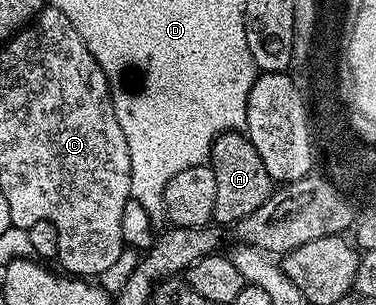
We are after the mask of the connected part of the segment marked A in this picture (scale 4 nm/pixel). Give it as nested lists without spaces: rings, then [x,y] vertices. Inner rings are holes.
[[[241,131],[220,133],[213,141],[208,164],[215,171],[215,207],[213,221],[218,226],[236,226],[238,221],[247,219],[251,211],[263,207],[263,203],[275,188],[275,183],[267,175],[267,167],[259,159],[259,151],[250,143],[248,136]]]

